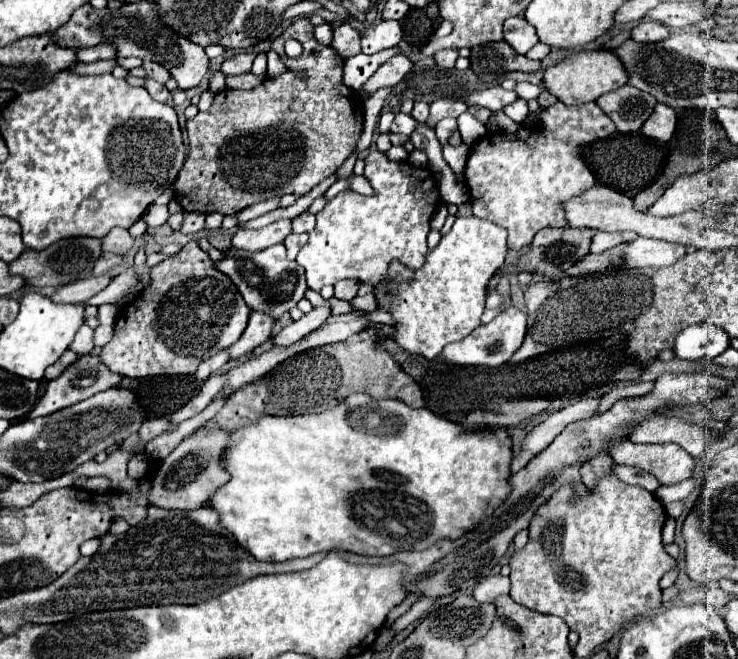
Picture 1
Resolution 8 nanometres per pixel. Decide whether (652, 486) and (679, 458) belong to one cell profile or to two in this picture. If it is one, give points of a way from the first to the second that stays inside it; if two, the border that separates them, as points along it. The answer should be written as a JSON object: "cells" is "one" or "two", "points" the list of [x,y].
{"cells":"two","points":[[615,464],[633,466],[639,470],[643,470],[644,472],[650,473],[652,474],[652,476],[655,476],[658,479],[658,482],[661,485]]}

